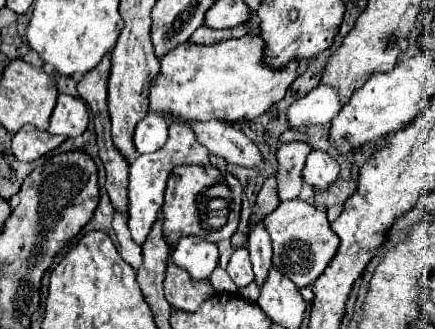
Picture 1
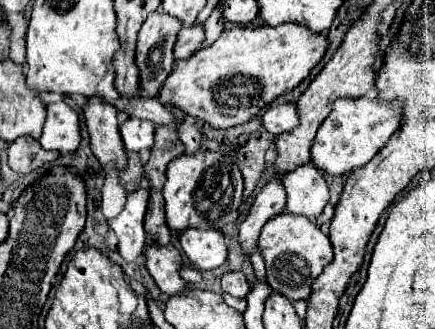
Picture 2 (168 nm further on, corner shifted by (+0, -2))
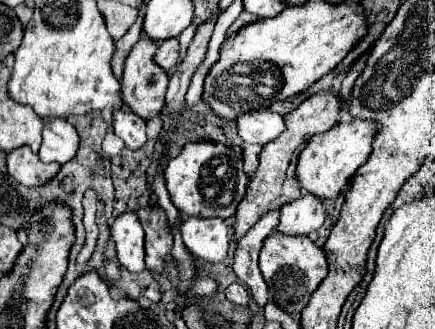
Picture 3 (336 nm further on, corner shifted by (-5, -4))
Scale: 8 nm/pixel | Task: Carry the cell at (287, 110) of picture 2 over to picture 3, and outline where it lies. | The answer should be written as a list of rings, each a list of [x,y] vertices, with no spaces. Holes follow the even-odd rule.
[[[267,110],[241,114],[235,124],[239,138],[247,144],[265,144],[283,132],[283,116]]]

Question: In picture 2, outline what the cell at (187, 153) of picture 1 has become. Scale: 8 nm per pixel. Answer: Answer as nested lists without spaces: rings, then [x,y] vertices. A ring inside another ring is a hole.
[[[140,186],[138,192],[130,192],[124,210],[118,218],[110,220],[110,228],[118,234],[118,252],[126,262],[136,260],[144,252],[144,216],[150,202],[150,186]]]

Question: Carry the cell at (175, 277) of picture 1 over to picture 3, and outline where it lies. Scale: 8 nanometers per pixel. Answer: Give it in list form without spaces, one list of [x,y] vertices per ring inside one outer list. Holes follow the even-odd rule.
[[[145,206],[135,210],[139,222],[145,230],[145,264],[147,268],[161,272],[165,262],[163,258],[171,254],[173,236],[167,230],[167,216],[161,206]]]

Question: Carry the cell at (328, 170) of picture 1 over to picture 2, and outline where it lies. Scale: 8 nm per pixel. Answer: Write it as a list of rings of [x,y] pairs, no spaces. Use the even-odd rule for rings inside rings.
[[[304,164],[292,172],[288,172],[284,178],[284,188],[288,194],[286,210],[294,214],[304,214],[310,218],[318,218],[330,198],[328,182],[324,174],[312,166]]]

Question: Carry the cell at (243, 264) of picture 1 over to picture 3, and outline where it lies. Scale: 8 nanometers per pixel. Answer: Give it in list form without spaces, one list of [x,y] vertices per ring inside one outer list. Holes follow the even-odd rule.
[[[239,282],[227,286],[225,296],[227,296],[227,300],[231,300],[231,302],[237,304],[237,306],[247,306],[249,300],[251,300],[251,296],[247,294],[247,288],[245,288],[243,284],[239,284]]]

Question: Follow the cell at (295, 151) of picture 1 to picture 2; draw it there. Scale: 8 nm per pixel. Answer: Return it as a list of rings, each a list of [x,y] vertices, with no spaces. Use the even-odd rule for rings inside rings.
[[[272,178],[256,196],[256,202],[252,204],[246,220],[238,228],[238,240],[244,254],[252,254],[262,226],[274,218],[276,214],[284,212],[286,208],[286,190],[280,178]]]

